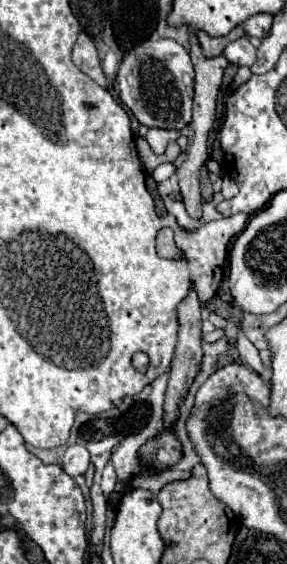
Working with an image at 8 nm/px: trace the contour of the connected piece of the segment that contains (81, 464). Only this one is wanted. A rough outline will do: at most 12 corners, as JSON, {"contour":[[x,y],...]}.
{"contour":[[70,445],[62,467],[68,475],[78,477],[90,463],[86,447]]}

